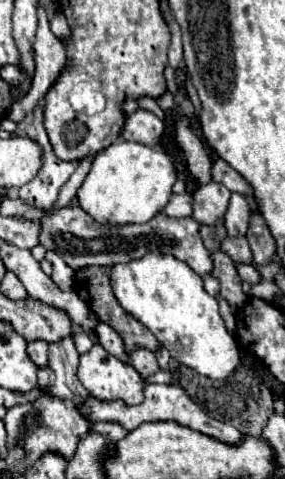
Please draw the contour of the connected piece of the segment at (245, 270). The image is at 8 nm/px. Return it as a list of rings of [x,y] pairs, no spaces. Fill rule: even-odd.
[[[237,265],[239,267],[239,275],[243,281],[247,281],[249,285],[257,285],[261,281],[259,271],[253,265]]]

